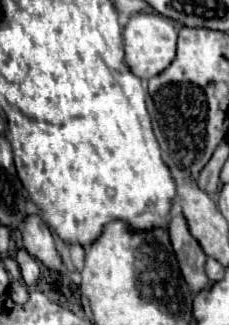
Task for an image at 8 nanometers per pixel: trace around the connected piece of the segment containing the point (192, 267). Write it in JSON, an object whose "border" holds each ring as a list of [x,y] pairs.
{"border":[[[173,212],[169,234],[171,234],[171,244],[173,244],[173,250],[175,250],[175,256],[177,256],[177,262],[179,262],[179,268],[187,286],[193,290],[193,294],[201,292],[209,284],[203,270],[207,256],[201,250],[199,242],[189,234],[187,222],[181,216],[181,212]]]}

